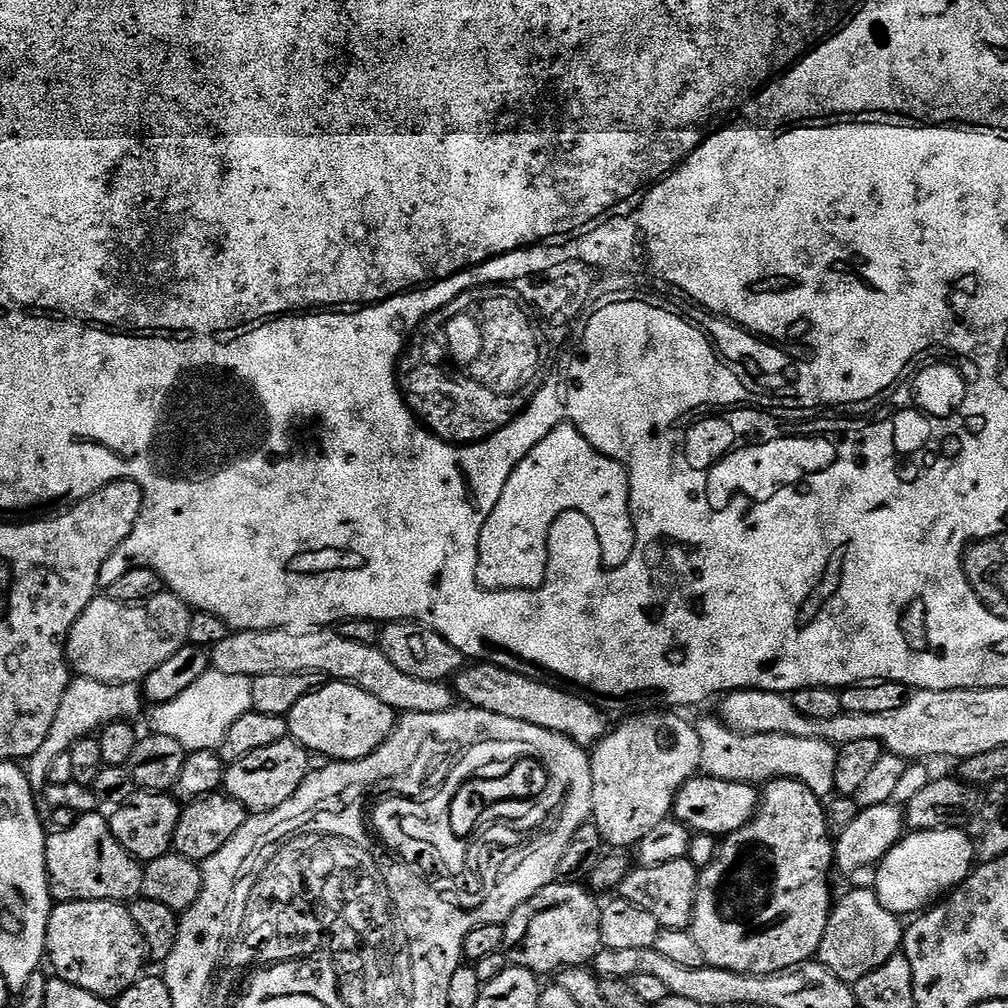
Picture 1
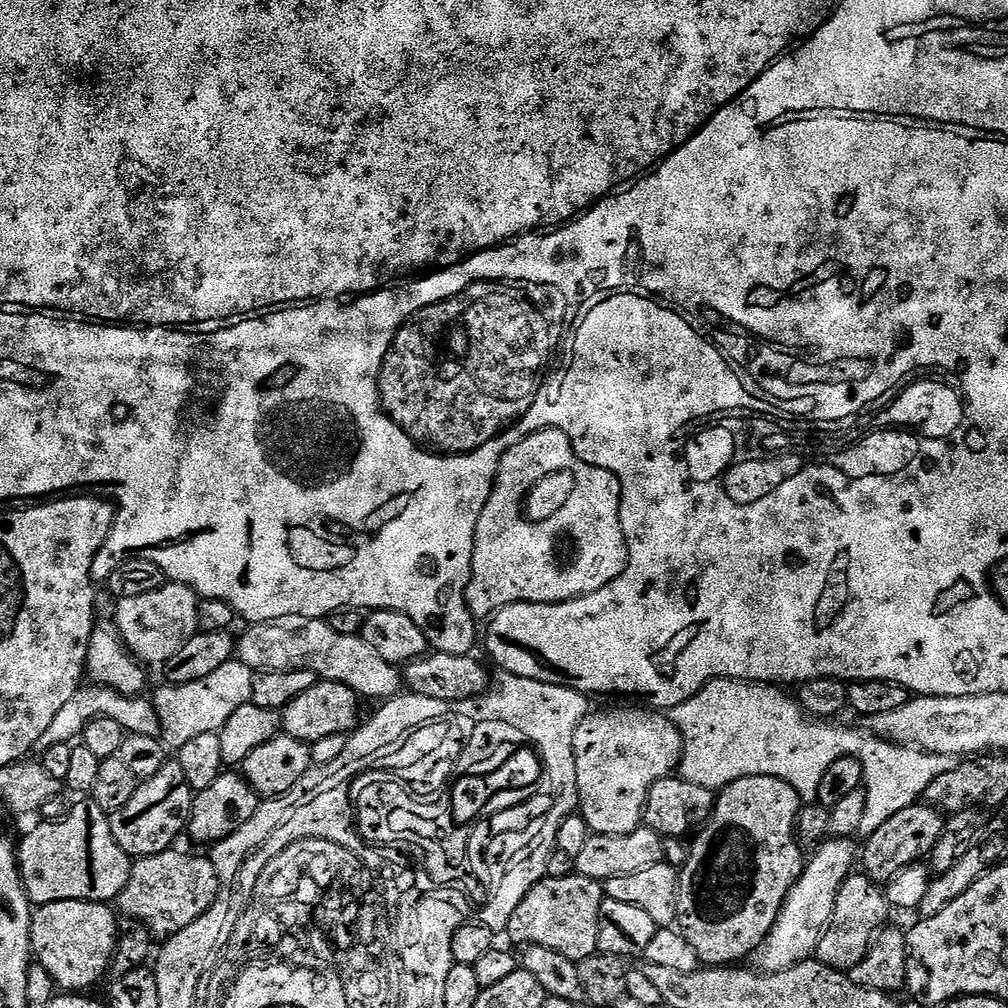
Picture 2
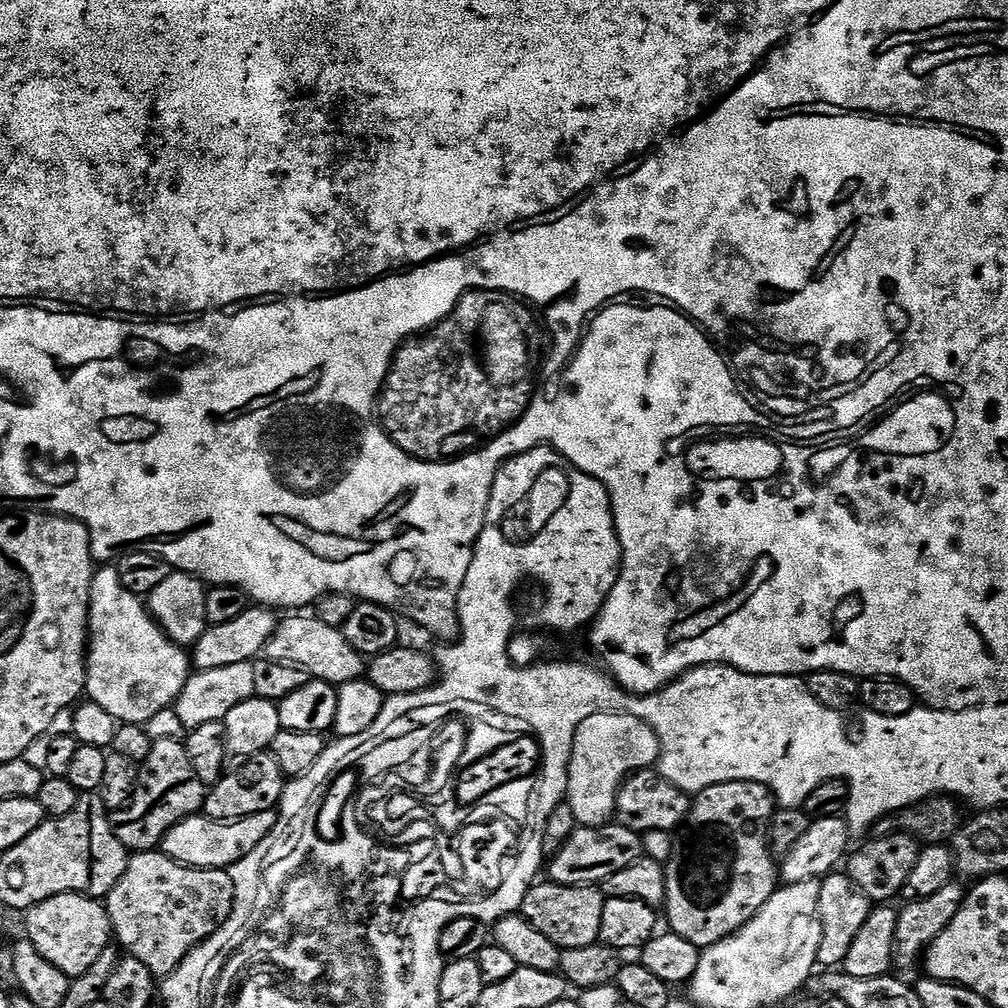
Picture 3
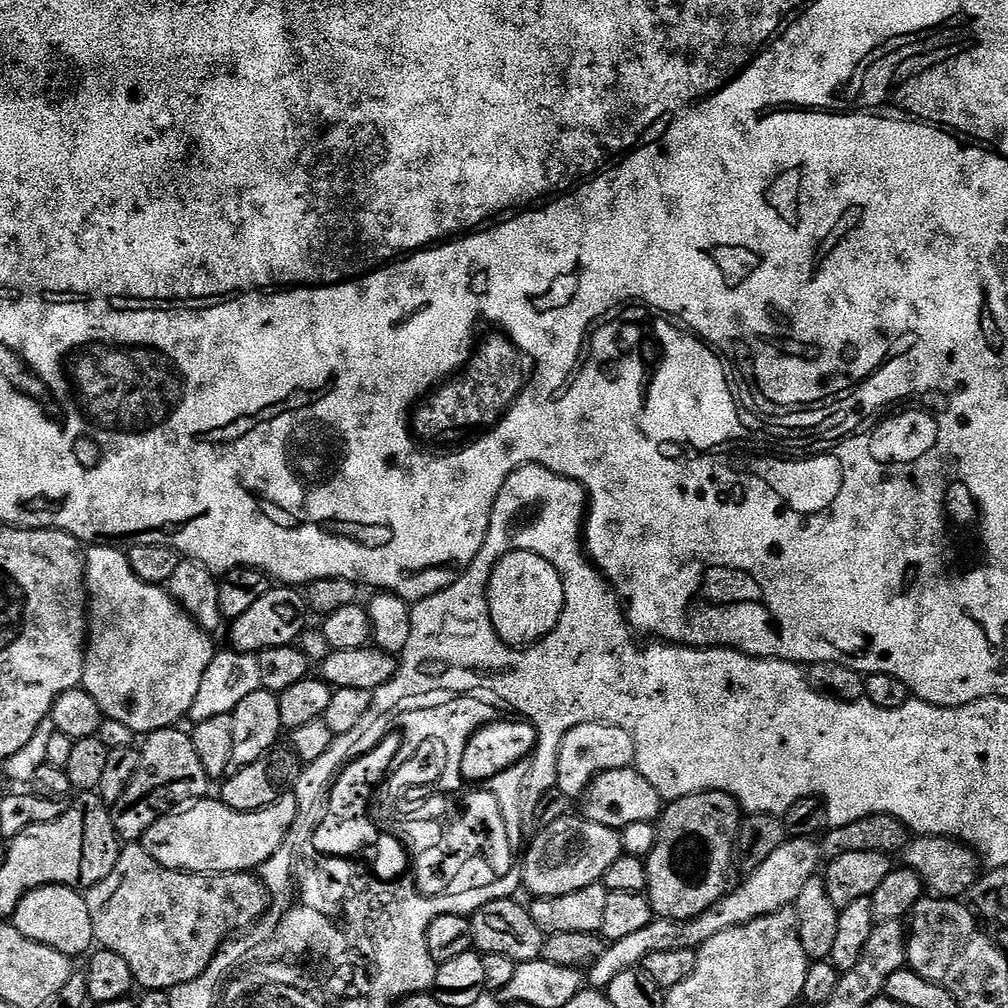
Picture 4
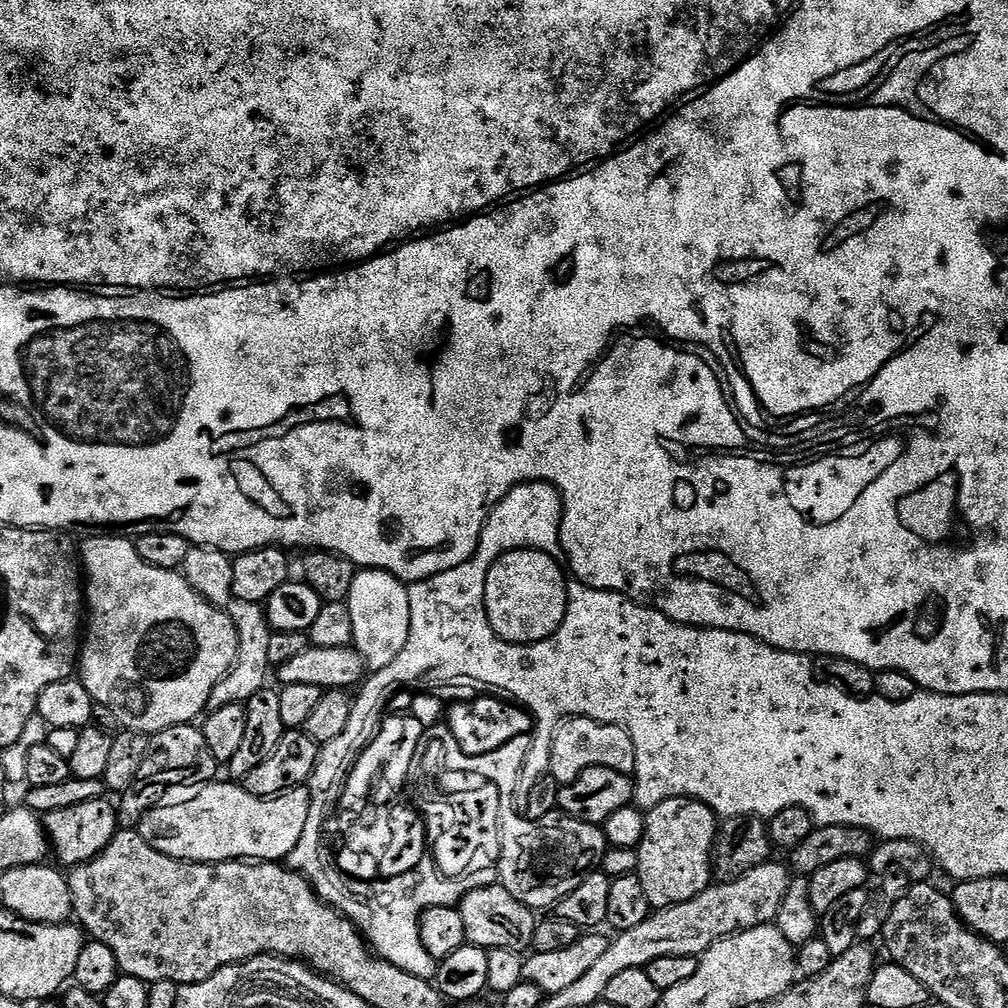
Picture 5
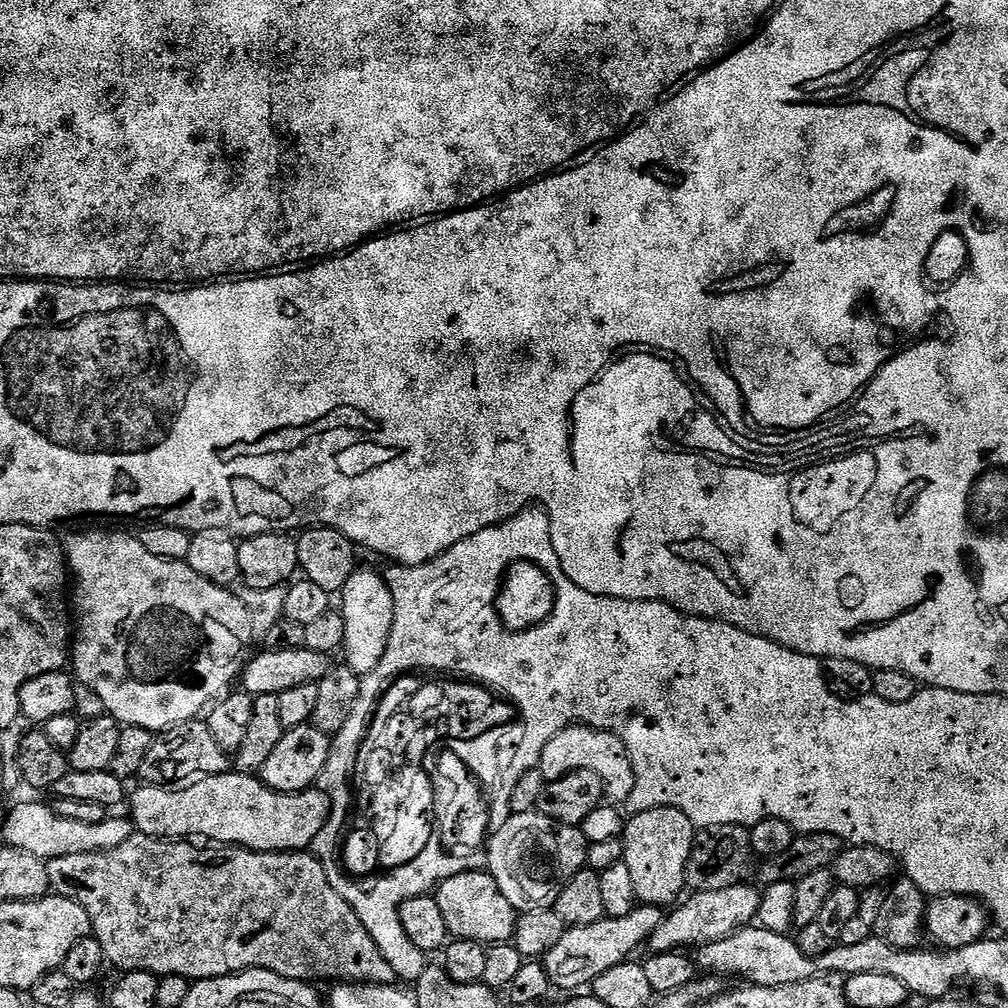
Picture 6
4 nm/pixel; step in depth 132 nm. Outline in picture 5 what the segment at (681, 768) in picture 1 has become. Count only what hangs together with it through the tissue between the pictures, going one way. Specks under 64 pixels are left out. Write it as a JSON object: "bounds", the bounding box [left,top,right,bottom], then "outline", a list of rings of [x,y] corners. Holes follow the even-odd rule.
{"bounds":[547,716,636,786],"outline":[[[584,716],[565,719],[552,735],[547,752],[547,771],[562,786],[574,782],[574,778],[590,766],[606,766],[627,776],[632,776],[636,771],[634,742],[630,734],[621,725],[603,724],[597,720],[587,720]]]}

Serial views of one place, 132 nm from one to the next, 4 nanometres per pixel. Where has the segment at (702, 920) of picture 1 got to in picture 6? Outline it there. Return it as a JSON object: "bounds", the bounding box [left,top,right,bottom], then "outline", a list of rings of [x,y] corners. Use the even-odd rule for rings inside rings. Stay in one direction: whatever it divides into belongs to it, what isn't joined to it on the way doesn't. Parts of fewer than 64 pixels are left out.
{"bounds":[622,808,697,906],"outline":[[[677,808],[638,812],[625,823],[622,862],[630,870],[636,899],[641,905],[672,906],[681,899],[680,891],[686,888],[686,862],[690,862],[690,850],[696,841],[697,831],[690,818],[686,818],[686,814]]]}

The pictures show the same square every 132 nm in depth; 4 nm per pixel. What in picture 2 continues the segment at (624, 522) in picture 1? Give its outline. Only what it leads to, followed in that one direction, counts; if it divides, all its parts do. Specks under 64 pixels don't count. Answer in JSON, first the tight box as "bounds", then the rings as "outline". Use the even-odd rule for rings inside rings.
{"bounds":[466,428,629,618],"outline":[[[542,428],[538,432],[531,432],[529,436],[522,437],[514,447],[508,448],[504,457],[501,458],[500,469],[496,471],[496,482],[492,486],[492,493],[486,502],[486,506],[482,510],[482,514],[478,518],[478,526],[474,530],[472,573],[470,574],[470,582],[466,590],[468,609],[470,609],[473,616],[477,618],[483,618],[483,616],[485,616],[485,618],[491,618],[495,616],[501,608],[505,608],[507,604],[561,604],[564,600],[575,600],[577,596],[585,596],[591,592],[602,590],[602,586],[614,582],[614,578],[618,578],[626,570],[626,566],[628,565],[628,541],[629,537],[626,535],[624,521],[620,515],[620,483],[616,475],[605,468],[590,466],[586,462],[582,462],[582,458],[578,458],[578,454],[574,450],[570,438],[560,428]],[[554,468],[558,468],[558,472],[562,472],[562,468],[564,468],[564,472],[566,472],[568,468],[574,472],[574,482],[576,482],[576,486],[574,486],[574,492],[572,492],[572,496],[570,496],[570,502],[568,502],[566,508],[564,508],[560,514],[556,514],[550,522],[546,522],[546,524],[542,524],[542,526],[528,526],[528,524],[522,522],[522,518],[520,518],[520,514],[518,514],[520,498],[522,498],[524,490],[526,490],[532,482],[534,482],[534,488],[536,488],[536,484],[542,480],[542,476],[546,476],[546,472],[552,472]],[[563,536],[569,536],[569,538],[572,539],[572,557],[570,557],[565,564],[563,558],[559,556],[560,539],[562,539]]]}

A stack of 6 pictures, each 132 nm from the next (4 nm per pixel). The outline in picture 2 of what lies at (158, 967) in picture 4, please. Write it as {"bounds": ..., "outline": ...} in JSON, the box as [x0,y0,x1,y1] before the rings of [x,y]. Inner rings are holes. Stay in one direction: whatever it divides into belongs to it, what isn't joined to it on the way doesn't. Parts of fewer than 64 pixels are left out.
{"bounds":[118,851,222,938],"outline":[[[176,851],[139,857],[133,863],[130,878],[118,897],[119,911],[124,911],[127,919],[140,920],[156,938],[167,938],[181,932],[202,914],[217,907],[216,899],[222,891],[216,865],[209,857],[207,860],[204,856],[187,856]]]}

